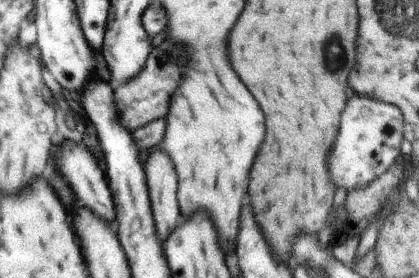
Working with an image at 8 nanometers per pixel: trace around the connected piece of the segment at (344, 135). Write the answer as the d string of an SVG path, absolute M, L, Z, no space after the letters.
M360 95L352 96L342 112L340 130L328 154L328 170L335 190L344 188L347 193L366 188L400 160L403 124L403 114L397 106Z

